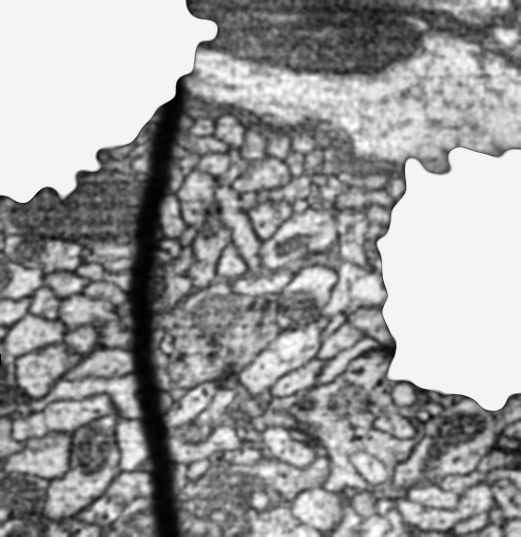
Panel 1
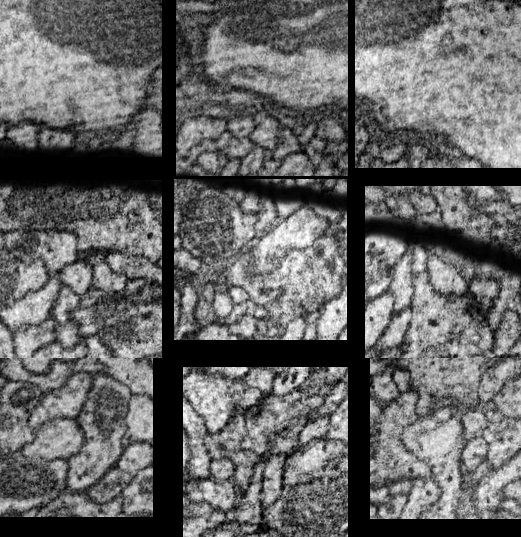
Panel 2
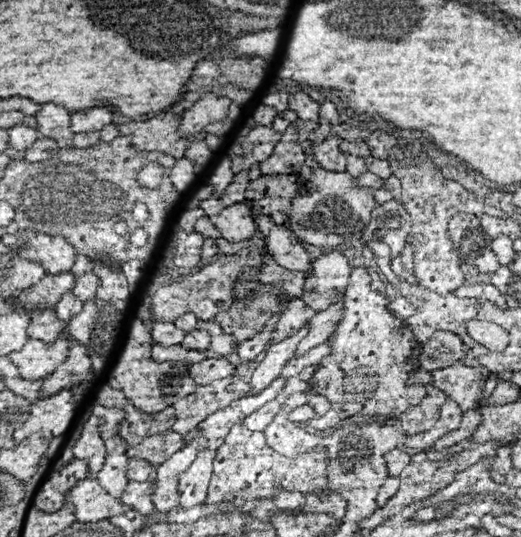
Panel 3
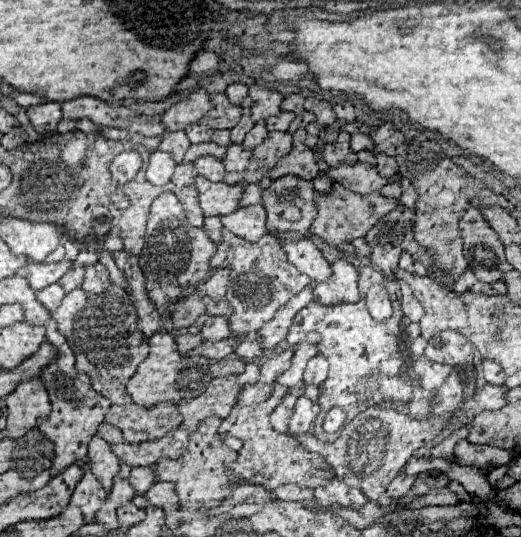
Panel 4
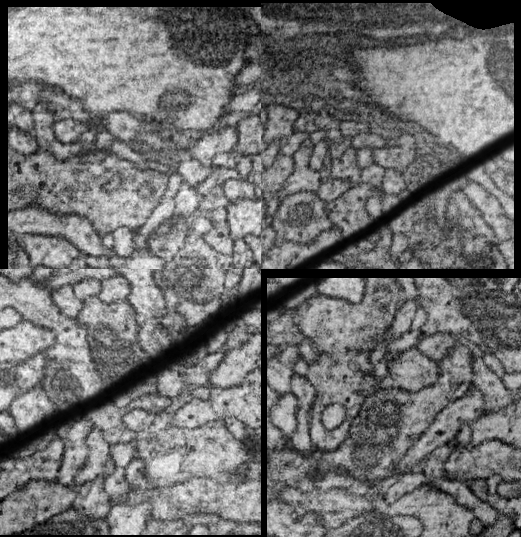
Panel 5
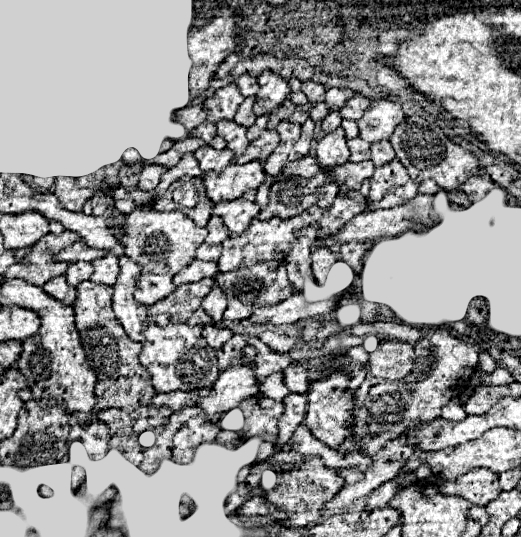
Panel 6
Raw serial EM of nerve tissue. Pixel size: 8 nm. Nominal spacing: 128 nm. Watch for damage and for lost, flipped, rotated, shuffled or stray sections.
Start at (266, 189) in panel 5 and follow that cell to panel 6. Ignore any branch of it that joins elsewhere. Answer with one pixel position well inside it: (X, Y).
(260, 149)

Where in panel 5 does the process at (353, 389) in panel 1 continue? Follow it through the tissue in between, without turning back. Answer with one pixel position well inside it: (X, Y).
(344, 332)

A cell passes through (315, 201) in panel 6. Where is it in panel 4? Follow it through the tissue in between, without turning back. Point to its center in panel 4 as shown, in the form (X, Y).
(291, 206)

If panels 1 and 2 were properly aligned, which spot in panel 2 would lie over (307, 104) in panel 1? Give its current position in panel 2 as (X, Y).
(330, 93)

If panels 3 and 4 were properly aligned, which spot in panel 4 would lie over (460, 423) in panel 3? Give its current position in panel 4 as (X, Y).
(467, 426)

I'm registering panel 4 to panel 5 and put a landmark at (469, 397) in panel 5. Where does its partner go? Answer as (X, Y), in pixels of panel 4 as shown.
(467, 395)

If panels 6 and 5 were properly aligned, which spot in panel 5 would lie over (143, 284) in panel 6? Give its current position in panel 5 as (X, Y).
(162, 304)

